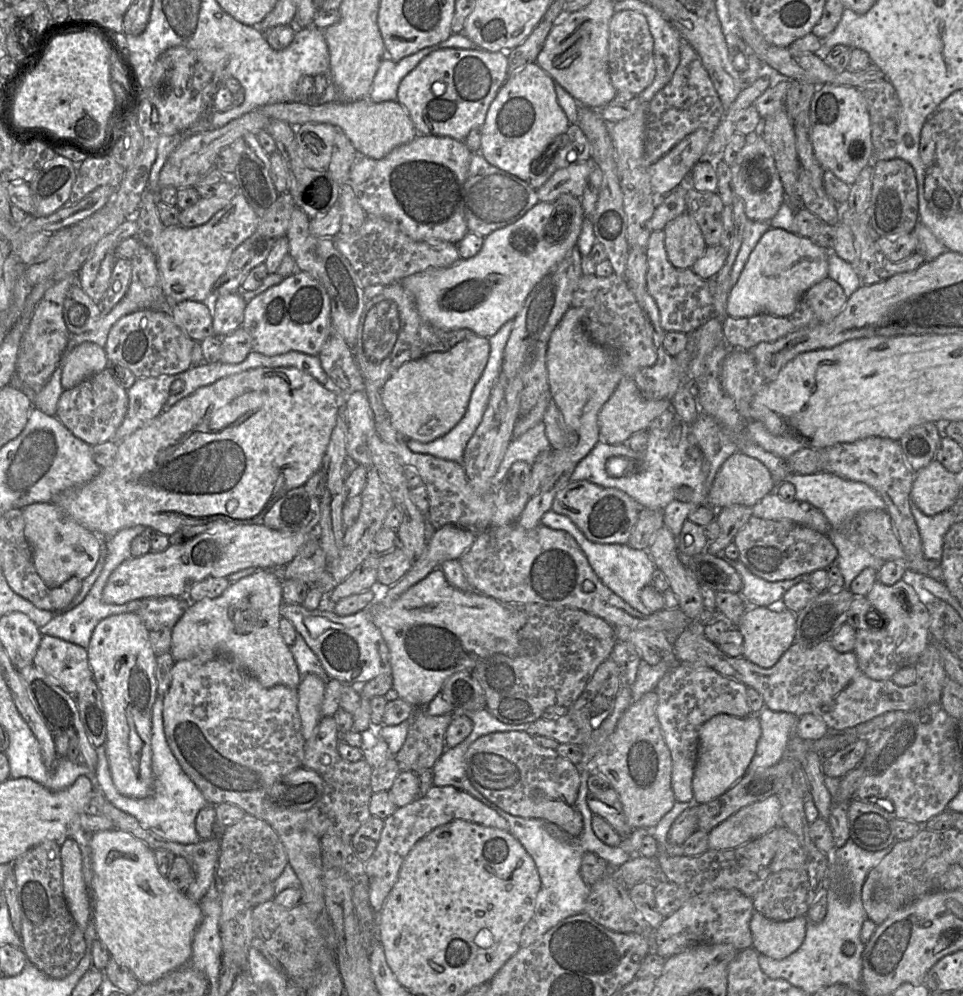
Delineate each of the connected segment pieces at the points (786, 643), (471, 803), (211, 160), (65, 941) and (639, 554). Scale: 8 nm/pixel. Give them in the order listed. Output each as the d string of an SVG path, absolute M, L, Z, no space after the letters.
M778 606L749 607L736 627L743 635L742 657L768 669L773 667L782 655L795 643L796 614Z
M432 786L424 797L397 808L384 820L377 846L371 857L364 863L364 870L368 877L369 901L376 914L381 910L398 878L401 865L413 846L435 828L458 819L509 832L508 823L494 810L453 786Z
M254 109L248 113L245 113L244 115L242 115L241 117L231 120L229 123L227 123L225 126L221 127L221 128L210 128L206 131L202 131L199 133L194 133L191 135L186 136L180 143L179 145L170 153L170 155L168 156L164 166L161 169L160 175L159 175L159 180L158 180L158 186L159 188L163 188L166 186L173 186L177 189L179 188L183 188L183 187L194 187L194 185L204 176L206 175L213 167L215 167L215 161L216 158L220 152L220 150L226 146L230 146L236 139L238 139L239 137L242 137L243 135L245 135L246 133L253 133L253 134L258 134L260 131L262 130L266 130L267 127L269 126L270 122L272 120L277 120L277 119L270 119L268 116L266 116L265 114L263 114L260 109Z
M55 841L41 842L13 863L21 908L22 949L29 962L54 979L71 974L86 952L83 931L70 914L63 894L60 847Z
M551 509L542 516L541 524L570 534L576 540L592 569L604 585L641 614L653 614L652 610L642 603L639 596L641 590L651 584L652 574L657 569L647 550L636 550L627 544L600 544L592 542L585 537L570 518L558 514Z

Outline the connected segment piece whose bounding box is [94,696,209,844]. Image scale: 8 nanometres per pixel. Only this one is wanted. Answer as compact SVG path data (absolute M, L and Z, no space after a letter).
M157 696L152 708L151 748L154 776L152 794L146 798L135 799L122 795L116 789L109 768L105 744L96 748L98 760L94 772L105 798L118 809L134 816L142 827L153 830L167 840L176 843L195 844L200 841L195 828L197 814L209 803L183 771L167 742L163 724L163 698Z

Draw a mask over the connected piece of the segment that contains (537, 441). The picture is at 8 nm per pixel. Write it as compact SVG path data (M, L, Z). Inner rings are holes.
M544 420L517 438L513 438L503 457L499 468L491 483L493 488L498 488L507 472L516 461L525 461L531 466L542 452L553 450L547 435Z

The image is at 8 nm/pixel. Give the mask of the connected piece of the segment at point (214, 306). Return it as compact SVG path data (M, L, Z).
M240 292L218 296L210 304L214 336L225 337L242 325L247 302Z

